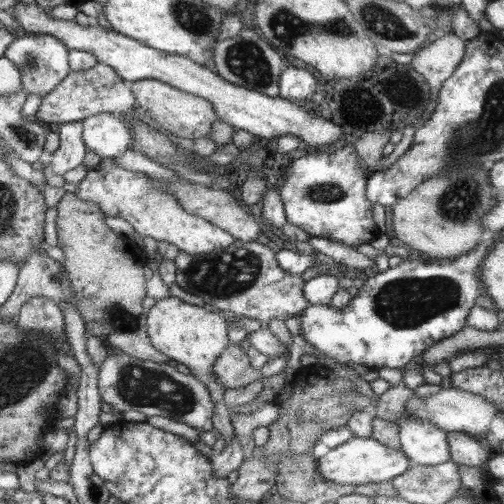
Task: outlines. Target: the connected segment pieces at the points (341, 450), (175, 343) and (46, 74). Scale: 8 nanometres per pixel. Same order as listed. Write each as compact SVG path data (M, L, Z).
M351 437L319 460L322 477L340 485L361 486L369 483L384 483L398 476L405 475L412 466L410 458L401 448L390 448L381 441L370 438Z
M164 297L157 300L157 303L147 313L148 333L152 343L165 355L190 369L200 382L203 382L210 391L213 408L214 431L219 432L225 440L226 445L236 437L234 427L230 420L232 411L224 402L225 387L215 380L212 372L214 363L228 349L231 342L228 342L226 334L226 318L223 314L216 314L216 310L204 310L204 307L192 306L178 297Z
M36 33L15 39L5 54L5 58L14 62L14 65L21 69L21 84L24 84L24 90L29 95L42 97L60 86L62 80L71 73L69 56L69 48L64 42L49 34L37 35Z

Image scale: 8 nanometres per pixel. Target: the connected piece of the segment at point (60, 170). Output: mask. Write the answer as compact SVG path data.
M82 122L63 123L58 134L58 148L47 158L47 165L54 174L63 176L68 170L82 165L87 148L82 137Z

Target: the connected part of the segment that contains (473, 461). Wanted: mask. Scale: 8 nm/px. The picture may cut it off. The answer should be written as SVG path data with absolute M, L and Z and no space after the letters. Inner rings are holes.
M461 432L448 433L449 448L452 452L452 462L468 467L484 466L493 453L489 453L476 437Z

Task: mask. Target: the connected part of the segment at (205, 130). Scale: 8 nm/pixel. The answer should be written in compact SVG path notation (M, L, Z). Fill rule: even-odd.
M137 80L133 82L131 91L135 96L135 105L143 113L150 115L162 130L166 130L179 138L210 137L213 123L220 121L216 108L209 100L194 96L173 85L164 84L161 80Z

